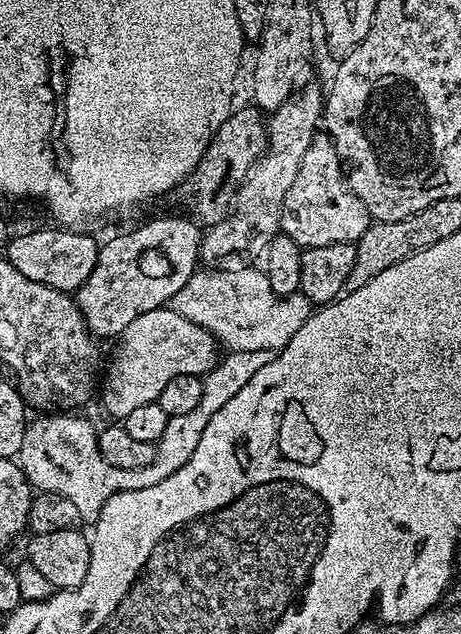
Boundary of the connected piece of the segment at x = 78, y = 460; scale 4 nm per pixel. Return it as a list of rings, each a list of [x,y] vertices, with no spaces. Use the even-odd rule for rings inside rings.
[[[268,349],[251,352],[231,351],[223,354],[213,369],[206,372],[202,379],[202,396],[196,404],[196,409],[191,409],[189,413],[171,415],[168,429],[164,429],[164,437],[158,440],[155,446],[154,460],[148,465],[144,465],[144,469],[121,471],[108,465],[108,461],[104,461],[104,457],[100,457],[98,452],[96,427],[93,427],[88,420],[81,419],[78,413],[48,413],[43,417],[38,417],[42,419],[36,420],[35,423],[34,420],[27,422],[24,441],[20,441],[20,449],[16,456],[18,468],[25,473],[26,479],[35,492],[60,493],[60,497],[68,497],[68,501],[72,501],[72,505],[76,505],[76,510],[79,511],[83,521],[93,521],[97,519],[100,509],[104,509],[108,497],[121,491],[148,489],[152,485],[160,485],[160,481],[164,481],[164,477],[172,477],[172,473],[179,471],[192,457],[196,445],[200,445],[200,433],[204,433],[204,428],[208,425],[208,421],[212,421],[212,416],[218,410],[224,409],[224,405],[228,405],[228,401],[232,401],[232,397],[236,397],[236,393],[240,393],[240,389],[244,389],[244,385],[248,385],[248,381],[252,381],[252,376],[259,369],[264,369],[264,365],[268,365],[268,361],[272,361],[274,356],[275,352]]]

